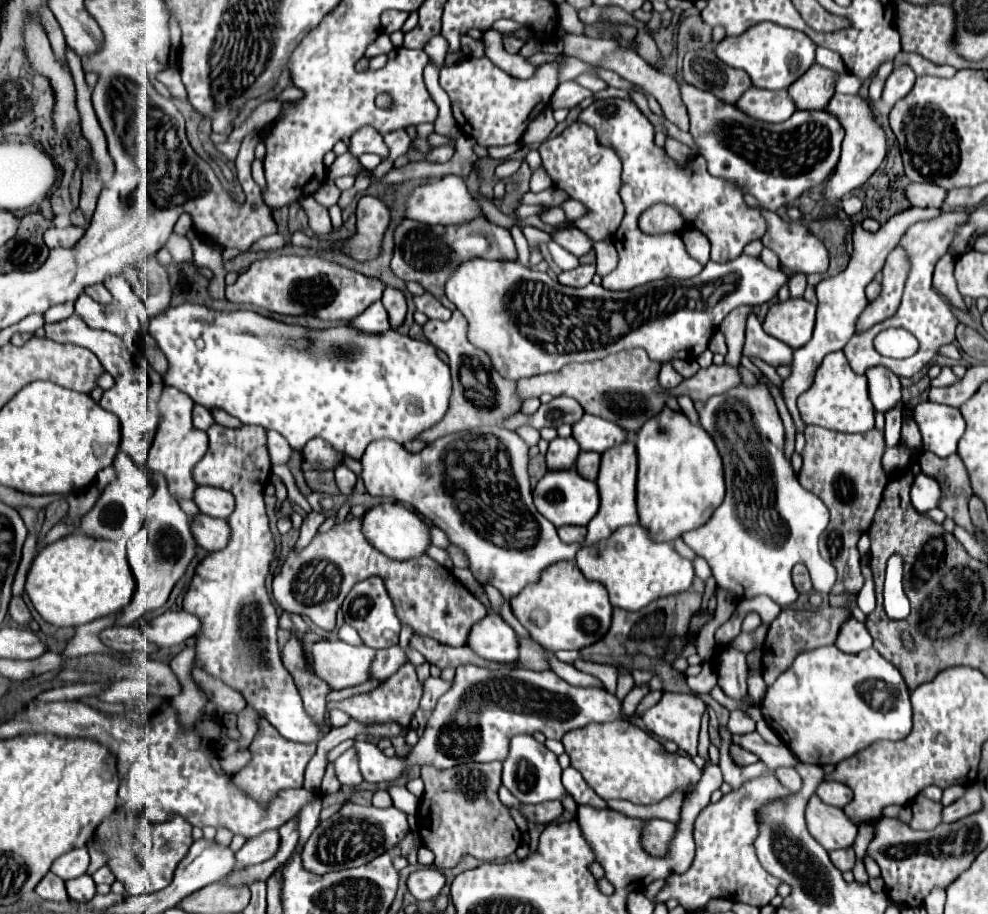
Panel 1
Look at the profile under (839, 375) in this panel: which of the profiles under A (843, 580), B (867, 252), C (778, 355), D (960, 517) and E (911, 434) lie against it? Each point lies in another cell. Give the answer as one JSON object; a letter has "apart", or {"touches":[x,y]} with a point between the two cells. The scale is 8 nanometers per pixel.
{"A":{"touches":[839,430]},"B":{"touches":[811,386]},"C":"apart","D":"apart","E":"apart"}

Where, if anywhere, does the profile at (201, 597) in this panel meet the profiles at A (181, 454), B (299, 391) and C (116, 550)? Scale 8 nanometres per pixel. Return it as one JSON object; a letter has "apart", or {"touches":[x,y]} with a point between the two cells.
{"A":{"touches":[200,459]},"B":{"touches":[256,424]},"C":"apart"}

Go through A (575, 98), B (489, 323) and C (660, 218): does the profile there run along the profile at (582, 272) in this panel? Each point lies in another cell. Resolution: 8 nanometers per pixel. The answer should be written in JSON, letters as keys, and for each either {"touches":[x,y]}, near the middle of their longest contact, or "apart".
{"A":"apart","B":{"touches":[571,286]},"C":"apart"}

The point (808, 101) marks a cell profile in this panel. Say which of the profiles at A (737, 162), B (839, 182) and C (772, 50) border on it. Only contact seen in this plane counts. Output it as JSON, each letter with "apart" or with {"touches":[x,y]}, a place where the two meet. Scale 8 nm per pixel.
{"A":{"touches":[810,110]},"B":{"touches":[829,100]},"C":{"touches":[802,75]}}

